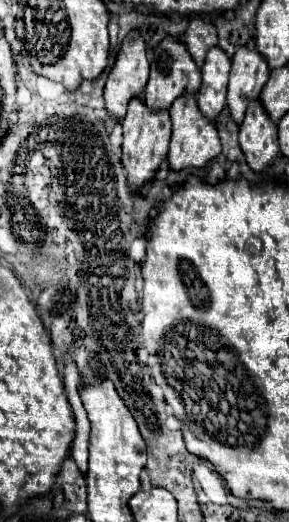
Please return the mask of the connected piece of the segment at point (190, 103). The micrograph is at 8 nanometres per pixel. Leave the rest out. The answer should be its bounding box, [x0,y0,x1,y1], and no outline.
[168,95,220,171]

